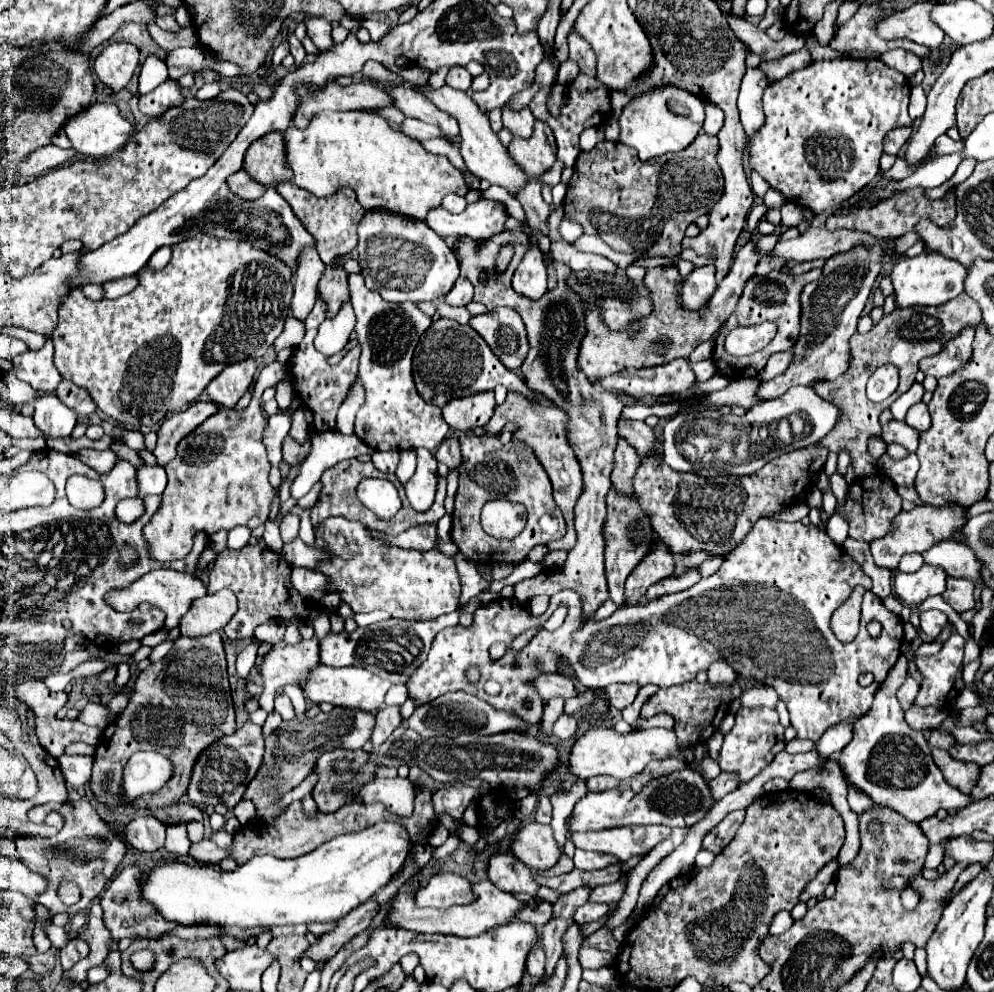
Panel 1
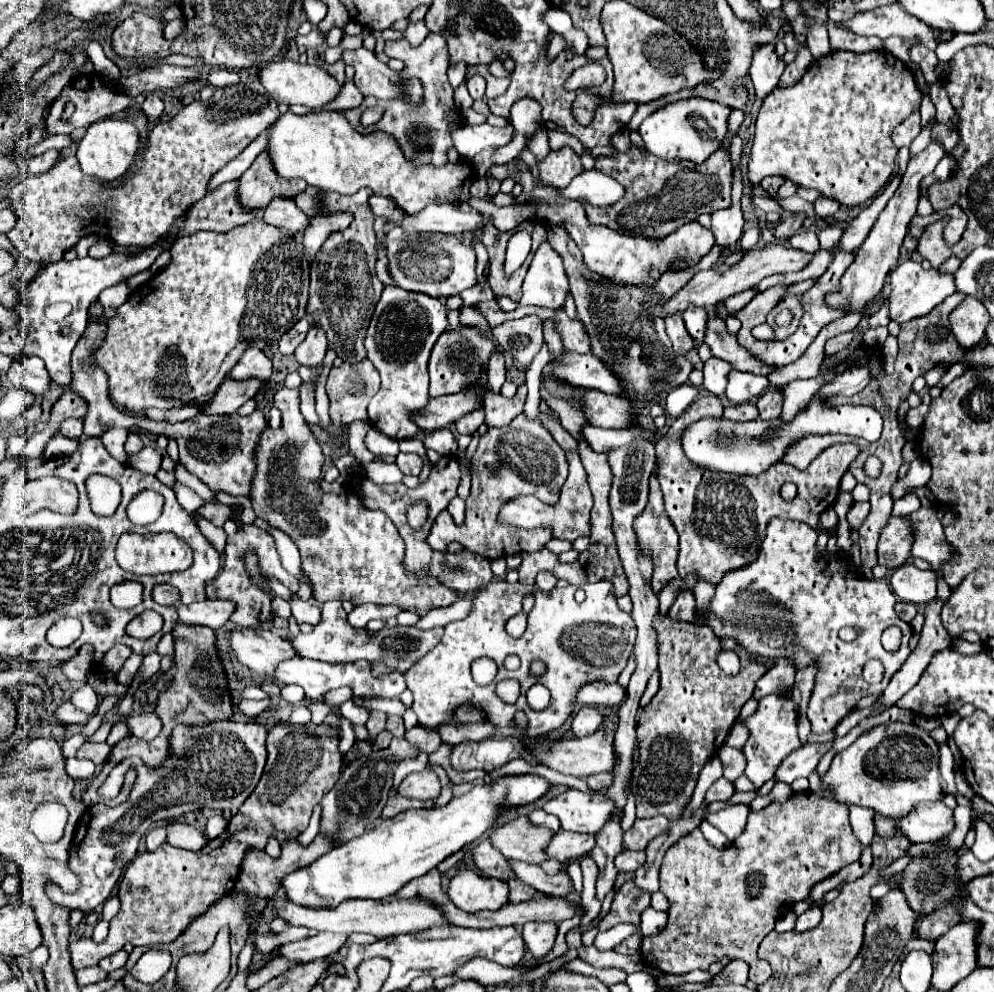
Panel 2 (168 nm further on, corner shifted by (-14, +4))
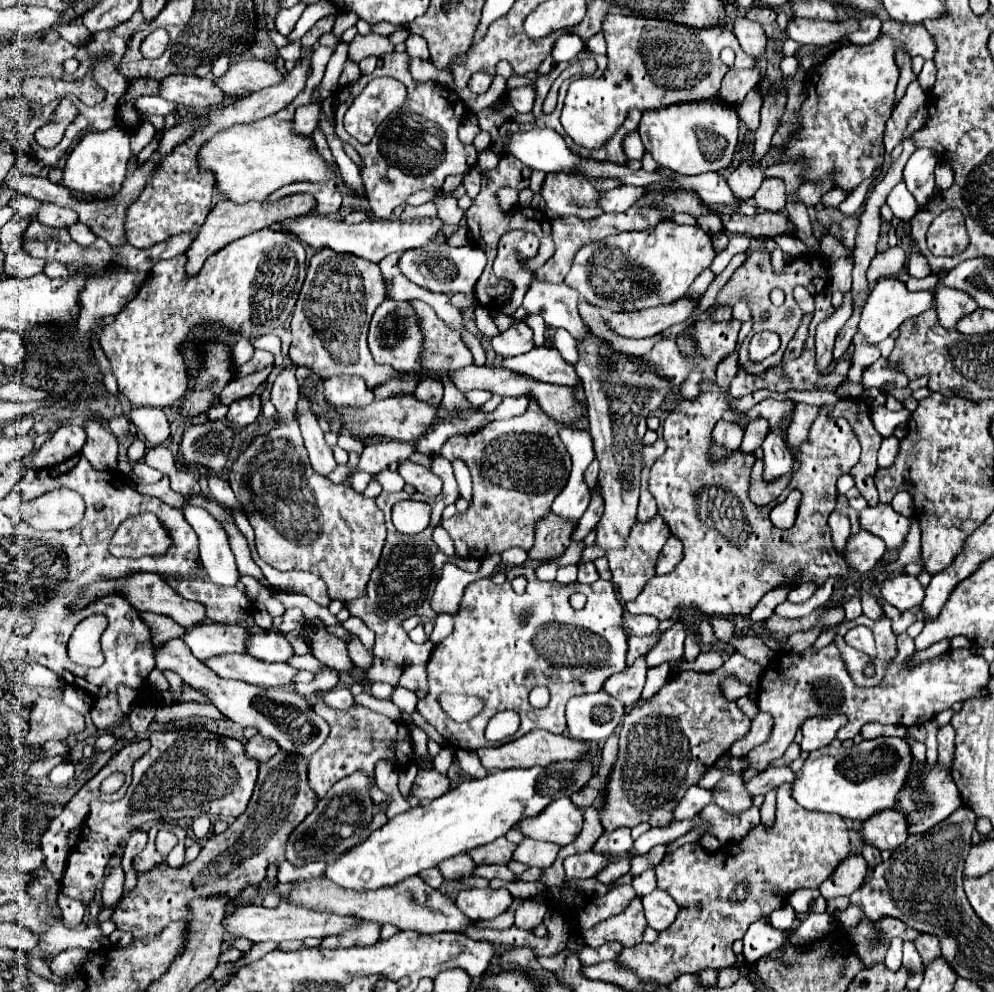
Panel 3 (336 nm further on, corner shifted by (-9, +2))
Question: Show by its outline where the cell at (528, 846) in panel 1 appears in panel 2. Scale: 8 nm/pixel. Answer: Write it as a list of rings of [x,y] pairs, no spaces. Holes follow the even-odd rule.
[[[526,815],[508,821],[490,833],[490,841],[494,849],[498,849],[506,859],[526,861],[534,865],[546,861],[544,847],[548,845],[550,837],[552,837],[550,829],[532,827]]]

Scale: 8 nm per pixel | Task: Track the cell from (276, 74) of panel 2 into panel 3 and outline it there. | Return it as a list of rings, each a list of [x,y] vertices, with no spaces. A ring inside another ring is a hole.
[[[243,59],[229,67],[227,75],[215,79],[225,95],[245,97],[249,93],[261,91],[275,83],[281,83],[285,75],[277,69],[275,63],[263,59]]]

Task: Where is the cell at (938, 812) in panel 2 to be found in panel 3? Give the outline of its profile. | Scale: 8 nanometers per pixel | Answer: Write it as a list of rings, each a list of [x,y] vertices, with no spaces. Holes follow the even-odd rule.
[[[897,809],[881,811],[863,823],[861,835],[865,837],[865,843],[871,843],[881,851],[895,851],[909,837],[907,815]]]

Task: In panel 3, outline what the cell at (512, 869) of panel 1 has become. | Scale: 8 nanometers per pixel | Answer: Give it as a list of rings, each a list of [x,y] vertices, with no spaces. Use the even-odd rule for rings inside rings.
[[[461,853],[453,859],[445,859],[445,863],[441,863],[441,873],[445,879],[461,879],[461,877],[471,877],[475,871],[477,863],[473,863],[469,853]]]

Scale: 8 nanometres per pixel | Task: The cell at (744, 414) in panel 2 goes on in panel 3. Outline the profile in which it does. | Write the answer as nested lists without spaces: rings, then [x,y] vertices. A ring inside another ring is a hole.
[[[719,419],[715,429],[713,429],[713,457],[721,457],[727,455],[729,451],[737,449],[743,441],[743,425],[737,421],[725,421]]]

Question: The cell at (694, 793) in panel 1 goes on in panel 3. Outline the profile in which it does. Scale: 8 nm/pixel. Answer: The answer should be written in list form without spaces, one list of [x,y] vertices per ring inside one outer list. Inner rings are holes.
[[[569,797],[555,799],[535,817],[523,819],[519,823],[523,835],[531,839],[543,839],[551,843],[559,843],[561,847],[575,841],[575,837],[583,829],[583,811],[571,803]]]

